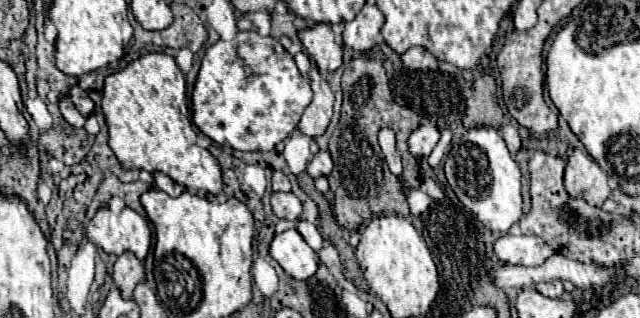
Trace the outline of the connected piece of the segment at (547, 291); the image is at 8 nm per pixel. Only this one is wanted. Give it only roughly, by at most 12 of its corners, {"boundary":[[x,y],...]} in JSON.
{"boundary":[[560,281],[538,283],[536,291],[556,299],[564,295]]}

